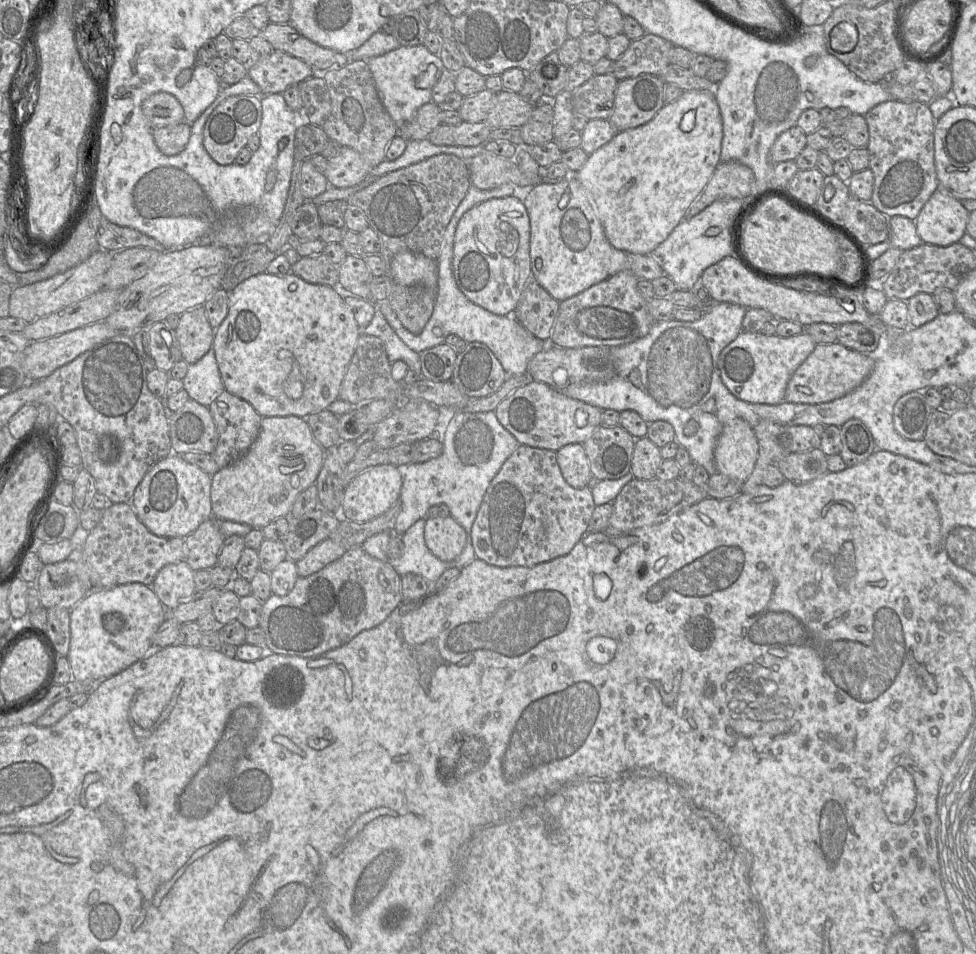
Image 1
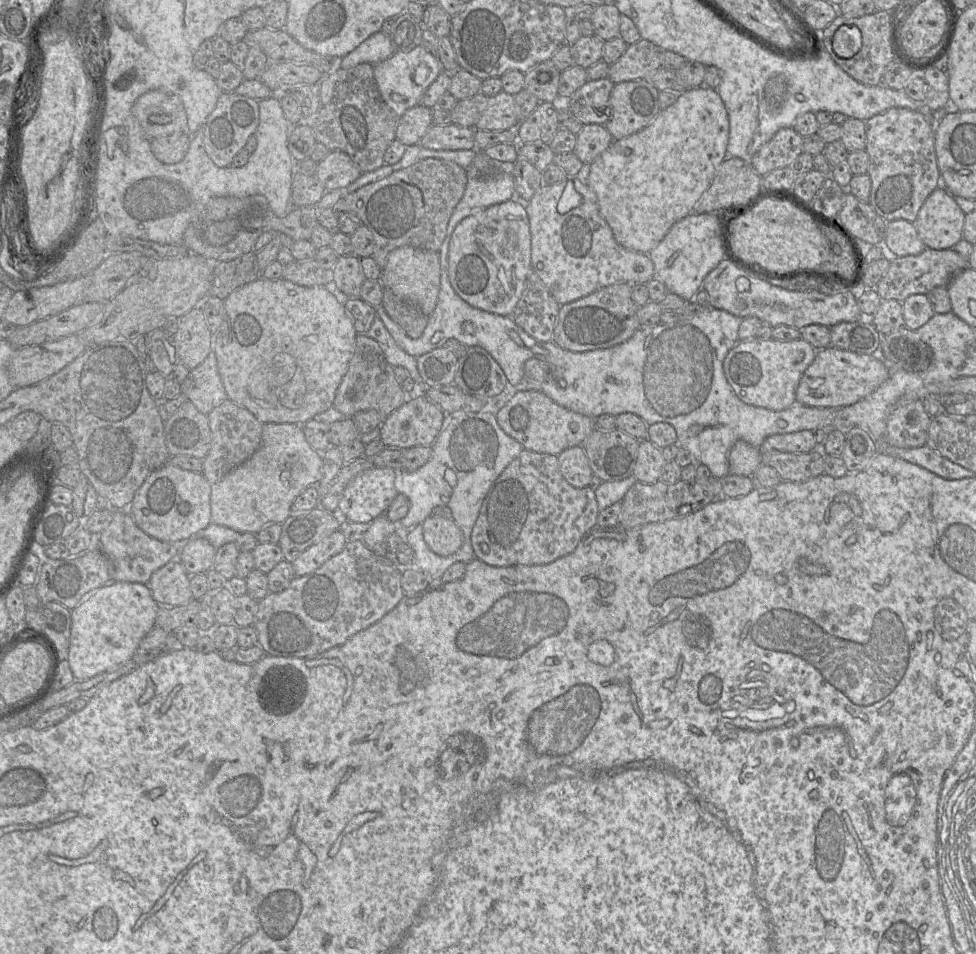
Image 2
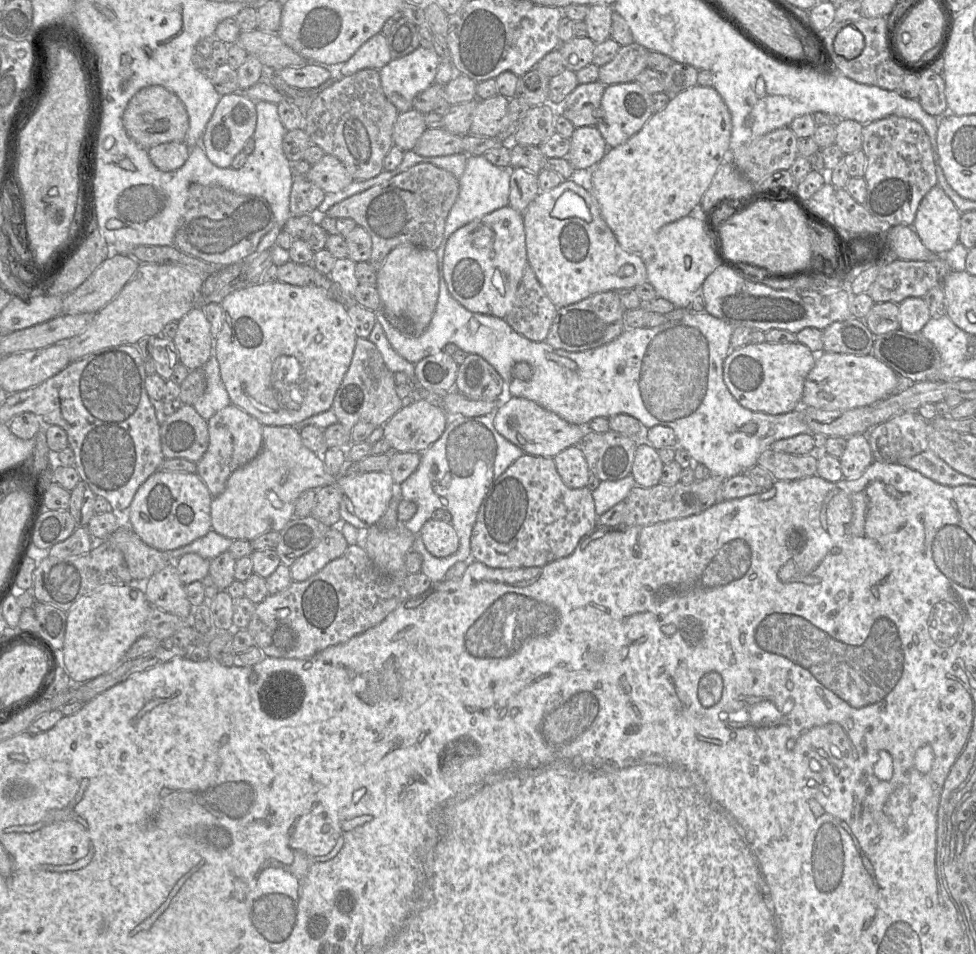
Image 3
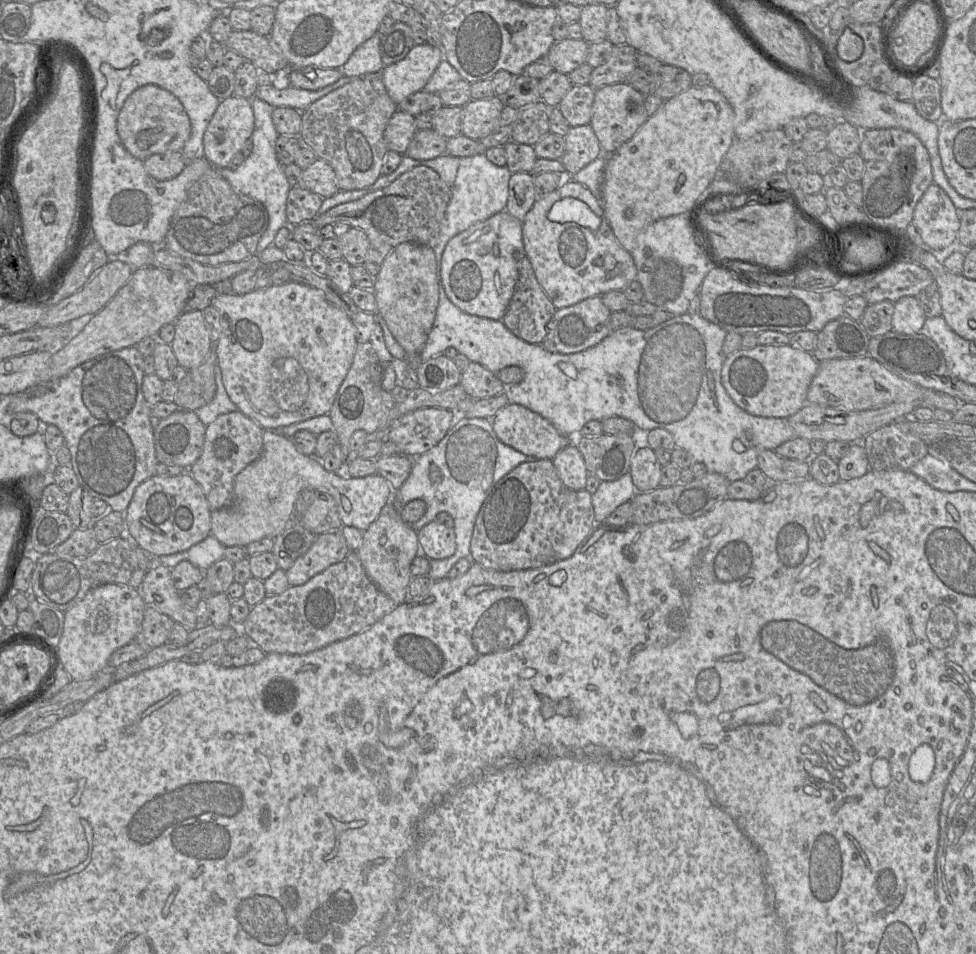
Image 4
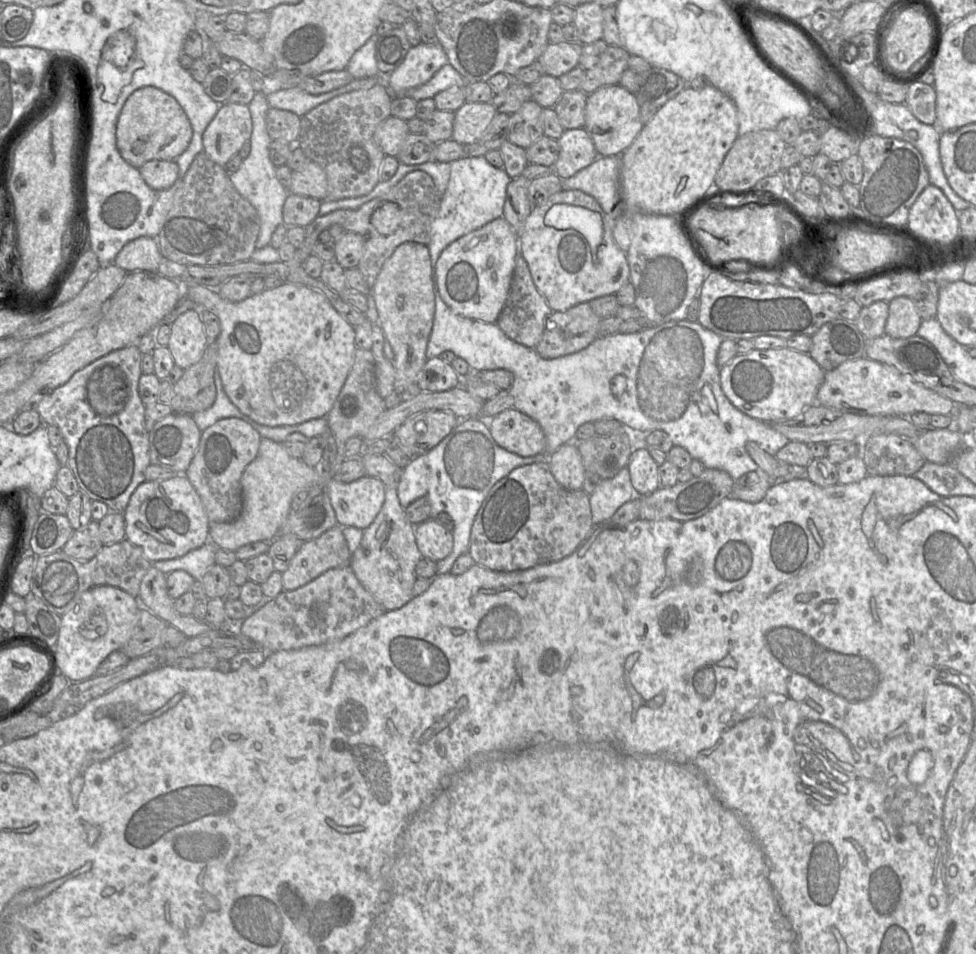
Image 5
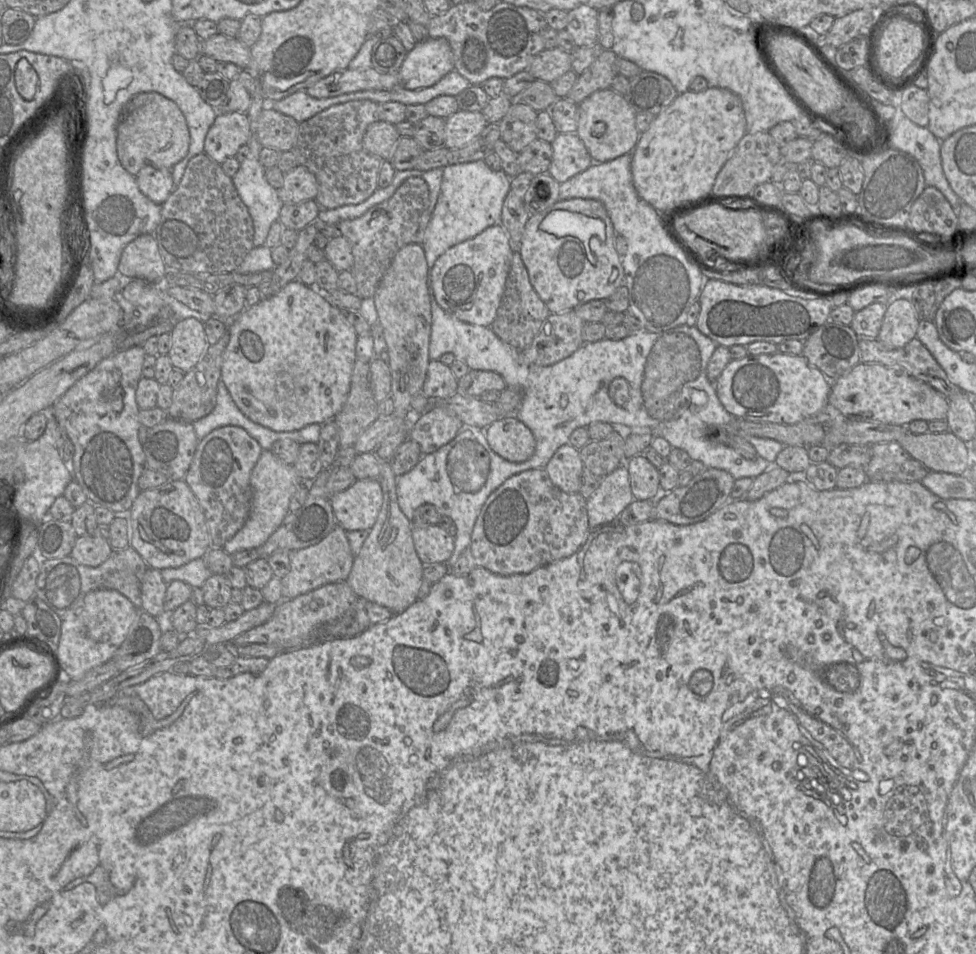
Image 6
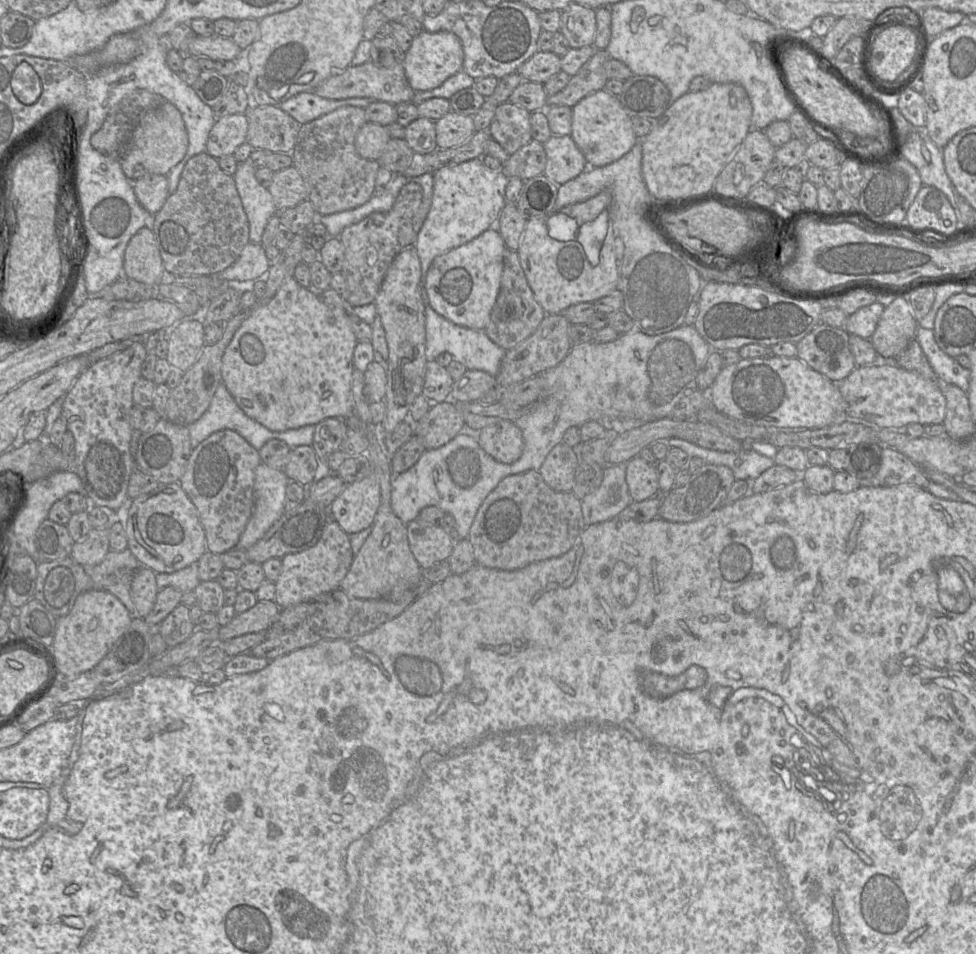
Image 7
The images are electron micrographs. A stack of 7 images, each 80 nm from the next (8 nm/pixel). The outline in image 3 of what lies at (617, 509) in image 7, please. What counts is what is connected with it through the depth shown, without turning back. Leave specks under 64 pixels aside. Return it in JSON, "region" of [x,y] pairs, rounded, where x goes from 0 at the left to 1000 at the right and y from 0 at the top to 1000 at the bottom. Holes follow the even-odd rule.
{"region":[[[647,496],[636,503],[616,504],[613,512],[607,516],[613,542],[632,527],[640,525],[651,508]]]}

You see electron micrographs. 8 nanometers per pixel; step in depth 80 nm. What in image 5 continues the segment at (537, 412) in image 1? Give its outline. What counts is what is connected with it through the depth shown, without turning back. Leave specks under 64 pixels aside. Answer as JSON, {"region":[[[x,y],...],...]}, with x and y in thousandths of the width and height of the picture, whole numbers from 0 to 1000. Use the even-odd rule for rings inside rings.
{"region":[[[527,427],[500,441],[505,460],[514,470],[535,479],[558,474],[559,458],[550,441]]]}

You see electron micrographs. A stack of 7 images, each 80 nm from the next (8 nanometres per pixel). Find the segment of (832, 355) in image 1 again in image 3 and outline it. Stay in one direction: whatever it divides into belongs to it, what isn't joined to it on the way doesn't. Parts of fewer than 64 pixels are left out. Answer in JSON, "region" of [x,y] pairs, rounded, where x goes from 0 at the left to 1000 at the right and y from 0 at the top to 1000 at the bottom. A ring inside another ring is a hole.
{"region":[[[841,369],[825,401],[822,426],[841,430],[870,430],[891,426],[921,410],[921,394],[892,371]]]}

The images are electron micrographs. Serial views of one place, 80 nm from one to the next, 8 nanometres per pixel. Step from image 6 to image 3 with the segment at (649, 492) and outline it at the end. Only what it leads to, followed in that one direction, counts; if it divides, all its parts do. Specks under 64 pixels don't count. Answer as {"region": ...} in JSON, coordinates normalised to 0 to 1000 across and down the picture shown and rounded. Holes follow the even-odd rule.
{"region":[[[658,465],[652,471],[647,497],[654,509],[669,510],[676,506],[679,488],[673,472],[667,465]]]}

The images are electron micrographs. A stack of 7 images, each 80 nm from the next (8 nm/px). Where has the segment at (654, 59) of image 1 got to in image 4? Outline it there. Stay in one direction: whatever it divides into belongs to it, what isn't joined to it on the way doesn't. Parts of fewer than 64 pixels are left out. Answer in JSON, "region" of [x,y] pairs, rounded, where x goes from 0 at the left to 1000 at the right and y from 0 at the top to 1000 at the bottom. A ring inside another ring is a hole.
{"region":[[[643,46],[628,47],[623,62],[608,72],[602,89],[614,93],[629,87],[640,87],[653,70],[653,52]]]}

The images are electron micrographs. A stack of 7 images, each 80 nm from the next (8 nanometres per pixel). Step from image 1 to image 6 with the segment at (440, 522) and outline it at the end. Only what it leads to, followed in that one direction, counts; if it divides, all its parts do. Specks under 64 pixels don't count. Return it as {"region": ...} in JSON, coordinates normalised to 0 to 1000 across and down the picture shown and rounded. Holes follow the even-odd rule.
{"region":[[[450,550],[423,551],[422,563],[434,592],[458,590],[465,578],[466,564]]]}

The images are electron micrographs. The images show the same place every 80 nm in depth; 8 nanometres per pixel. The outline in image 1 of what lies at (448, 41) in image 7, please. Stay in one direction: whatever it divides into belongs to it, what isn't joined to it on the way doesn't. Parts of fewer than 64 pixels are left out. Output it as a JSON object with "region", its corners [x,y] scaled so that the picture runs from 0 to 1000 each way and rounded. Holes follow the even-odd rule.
{"region":[[[434,46],[409,48],[392,58],[378,61],[376,66],[390,106],[407,134],[421,126],[432,110],[443,106],[443,93],[455,73],[450,58],[442,56]]]}

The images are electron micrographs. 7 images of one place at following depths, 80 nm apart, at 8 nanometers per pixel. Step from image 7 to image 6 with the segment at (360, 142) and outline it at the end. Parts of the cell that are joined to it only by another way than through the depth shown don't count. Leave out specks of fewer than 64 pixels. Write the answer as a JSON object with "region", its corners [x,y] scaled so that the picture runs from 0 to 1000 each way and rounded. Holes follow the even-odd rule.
{"region":[[[386,127],[376,134],[372,144],[372,154],[378,161],[400,168],[410,144],[405,131]]]}

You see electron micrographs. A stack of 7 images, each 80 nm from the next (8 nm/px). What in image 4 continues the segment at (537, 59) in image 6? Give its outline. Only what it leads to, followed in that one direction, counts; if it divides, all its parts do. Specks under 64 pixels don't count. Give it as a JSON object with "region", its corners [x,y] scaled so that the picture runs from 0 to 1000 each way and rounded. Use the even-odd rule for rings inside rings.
{"region":[[[580,40],[569,44],[560,60],[570,75],[582,79],[591,70],[600,66],[603,45],[597,41]]]}

